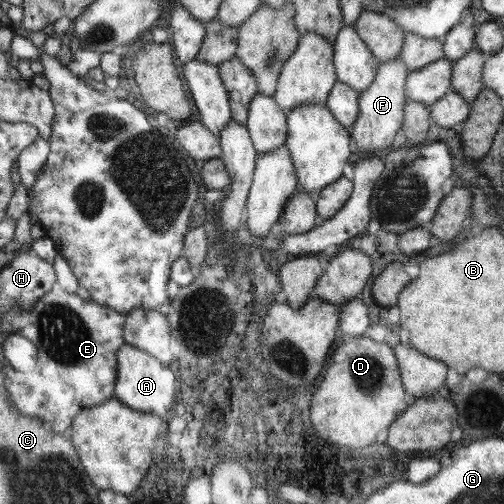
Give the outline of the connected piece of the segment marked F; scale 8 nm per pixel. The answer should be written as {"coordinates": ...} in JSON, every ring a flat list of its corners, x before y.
{"coordinates":[[393,58,378,64,373,83,359,93,357,118,353,123,351,138,362,156,382,155,389,150,395,132,402,127,403,107,406,106,406,78,409,73,403,60]]}

